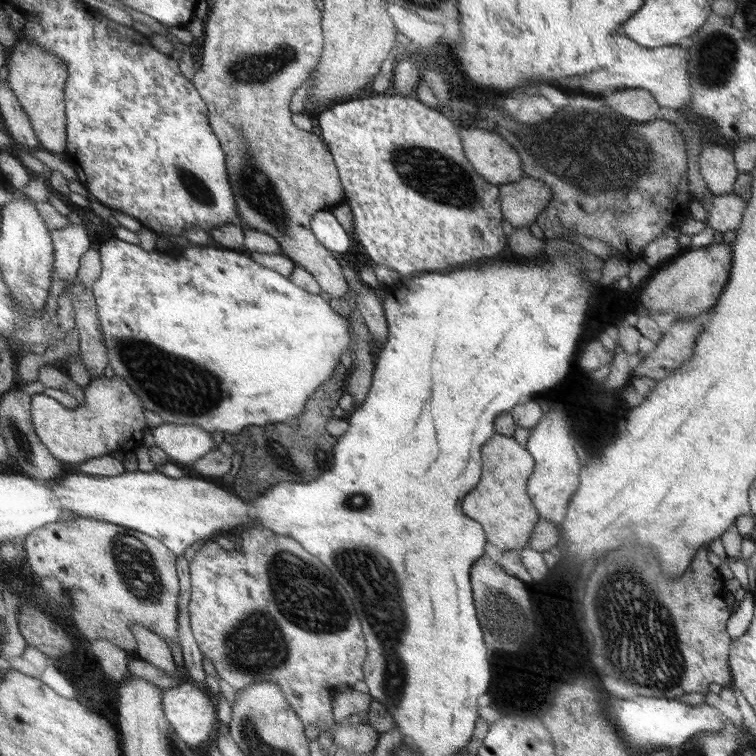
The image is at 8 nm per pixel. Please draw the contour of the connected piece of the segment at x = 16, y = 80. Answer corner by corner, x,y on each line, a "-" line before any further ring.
19,40
10,50
8,61
10,88
17,94
26,112
33,132
47,152
62,155
67,151
67,104
66,84
69,69
64,60
40,48
40,44
30,44

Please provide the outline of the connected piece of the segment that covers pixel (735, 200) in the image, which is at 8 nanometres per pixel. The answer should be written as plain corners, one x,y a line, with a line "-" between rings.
716,195
712,208
708,208
708,224
715,232
728,232
742,226
744,214
747,212
747,202
735,195

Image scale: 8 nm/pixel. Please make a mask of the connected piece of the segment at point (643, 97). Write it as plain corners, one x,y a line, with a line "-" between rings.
624,88
608,92
612,92
608,98
604,98
608,108
622,113
632,121
648,122
656,118
660,105
648,90

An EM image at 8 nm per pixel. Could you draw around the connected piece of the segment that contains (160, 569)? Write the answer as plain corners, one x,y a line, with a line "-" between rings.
77,517
74,520
74,524
68,521
56,521
55,523
47,524
44,527
40,527
36,531
32,531
30,535
26,535
23,538
26,541
26,559
25,561
30,564
29,575
31,578
36,576
36,578
44,578
44,576
54,576
60,584
62,584
63,590
66,590
72,597
74,601
74,607
72,608
72,622
76,625
78,632
82,636
90,641
107,639
110,643
118,646
121,650
128,652
136,652
137,643
135,634
132,632
131,628
133,625
143,627
144,629
149,629
154,631
155,634
163,639
168,646
172,643
180,645
179,640
179,596
182,594
182,585
179,581
178,573
178,557
163,543
161,540
156,540
156,537
148,536
147,533
138,532
130,528
124,528
117,524
110,524
106,521
80,518

